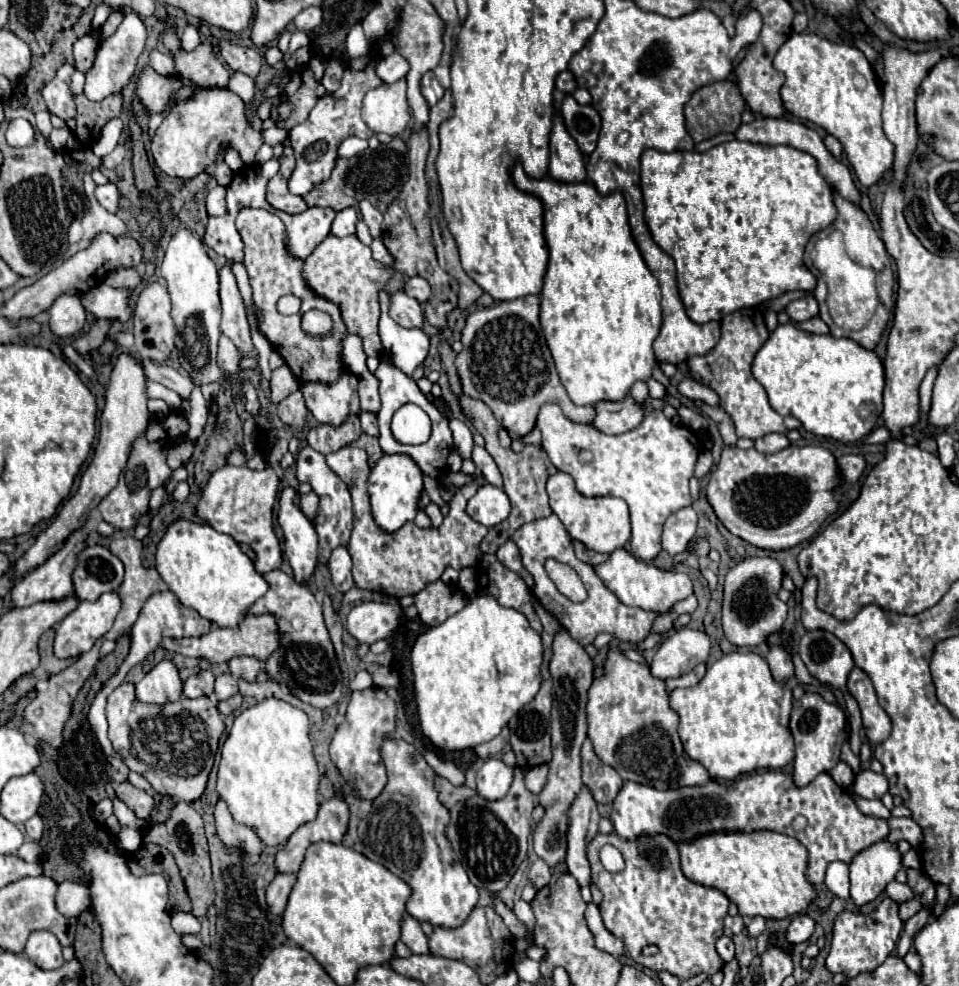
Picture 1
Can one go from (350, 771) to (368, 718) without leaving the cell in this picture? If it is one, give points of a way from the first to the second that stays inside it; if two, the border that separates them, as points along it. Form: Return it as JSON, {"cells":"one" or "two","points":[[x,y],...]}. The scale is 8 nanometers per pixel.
{"cells":"one","points":[[355,768]]}

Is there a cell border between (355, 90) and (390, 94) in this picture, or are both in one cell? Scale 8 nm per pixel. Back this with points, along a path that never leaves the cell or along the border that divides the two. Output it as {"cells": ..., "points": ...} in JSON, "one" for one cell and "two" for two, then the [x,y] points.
{"cells":"two","points":[[374,134],[374,131],[362,118],[362,102],[369,91],[380,87],[383,83]]}

